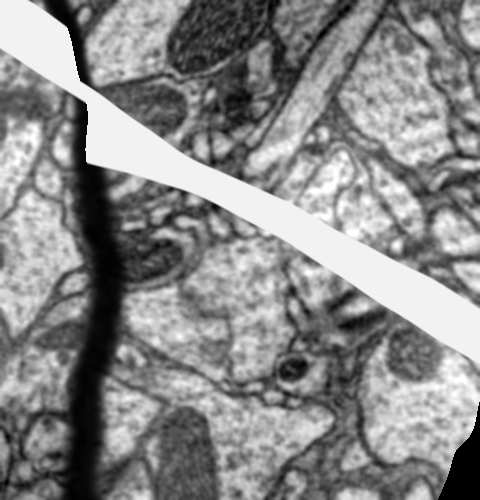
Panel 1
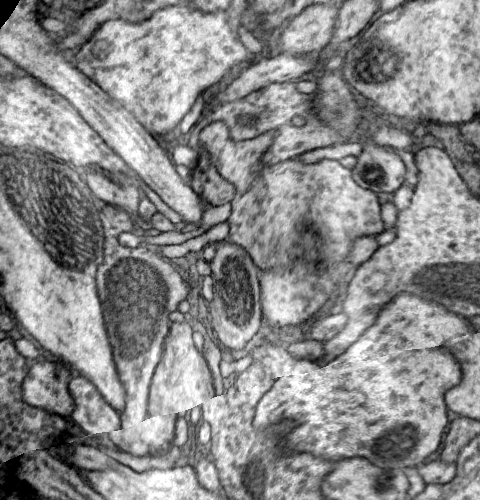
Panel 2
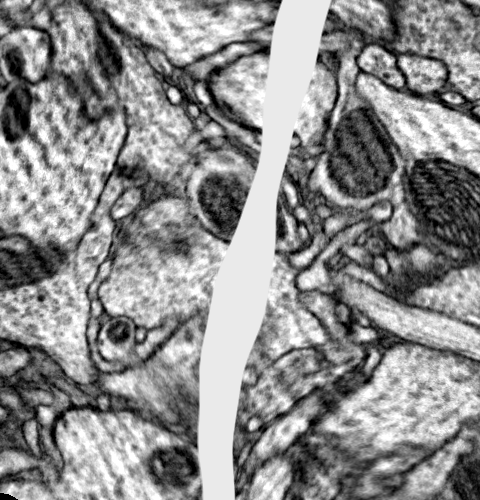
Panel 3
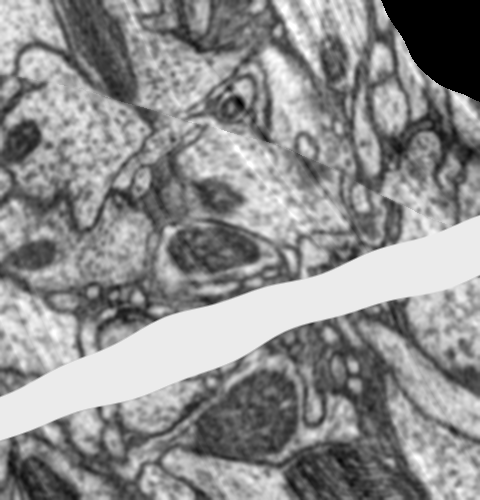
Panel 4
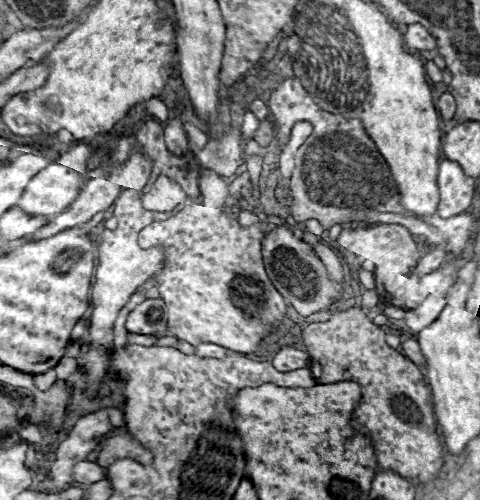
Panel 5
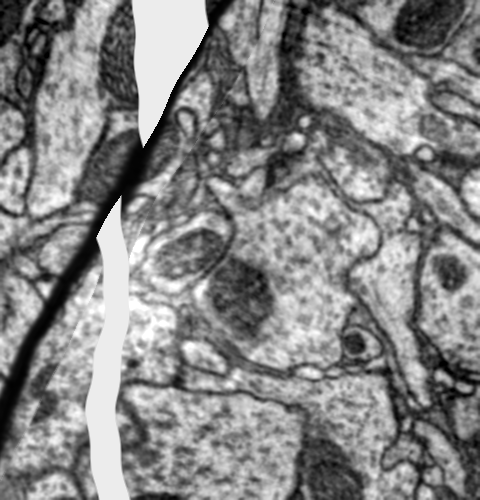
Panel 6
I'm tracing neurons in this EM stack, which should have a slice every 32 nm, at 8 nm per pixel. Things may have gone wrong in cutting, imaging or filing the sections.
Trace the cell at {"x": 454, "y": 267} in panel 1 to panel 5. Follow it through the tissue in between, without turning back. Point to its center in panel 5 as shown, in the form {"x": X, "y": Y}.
{"x": 14, "y": 225}

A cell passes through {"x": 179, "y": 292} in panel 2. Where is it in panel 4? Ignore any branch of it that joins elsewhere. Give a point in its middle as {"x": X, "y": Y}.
{"x": 252, "y": 411}

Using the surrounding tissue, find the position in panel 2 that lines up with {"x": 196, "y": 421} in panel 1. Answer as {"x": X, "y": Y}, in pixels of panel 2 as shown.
{"x": 428, "y": 270}

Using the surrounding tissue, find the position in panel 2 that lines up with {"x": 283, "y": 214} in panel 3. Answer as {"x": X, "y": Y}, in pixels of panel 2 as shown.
{"x": 218, "y": 274}

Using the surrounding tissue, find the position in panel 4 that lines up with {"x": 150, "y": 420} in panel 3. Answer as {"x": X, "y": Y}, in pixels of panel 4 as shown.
{"x": 303, "y": 61}

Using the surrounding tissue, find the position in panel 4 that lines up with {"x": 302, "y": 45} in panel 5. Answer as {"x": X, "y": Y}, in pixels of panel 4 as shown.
{"x": 383, "y": 472}

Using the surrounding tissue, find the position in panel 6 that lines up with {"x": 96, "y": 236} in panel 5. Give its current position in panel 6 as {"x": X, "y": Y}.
{"x": 426, "y": 241}

